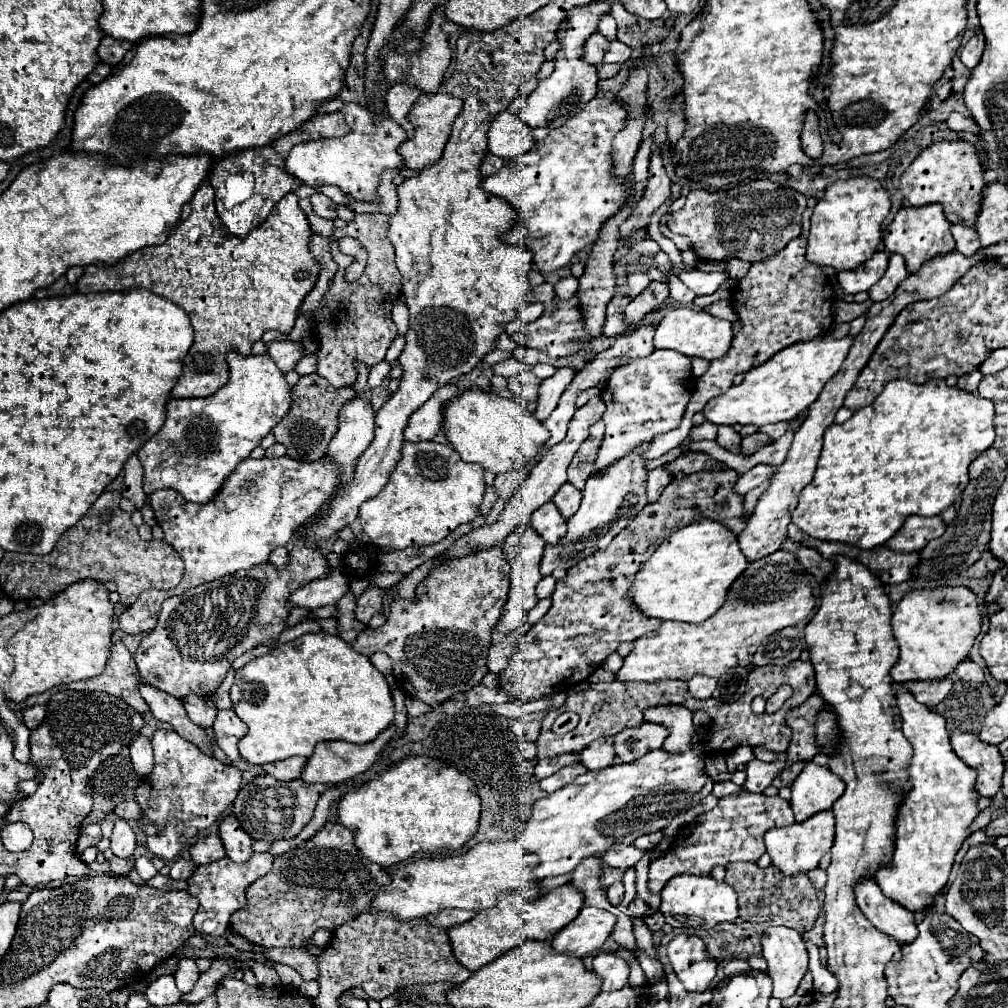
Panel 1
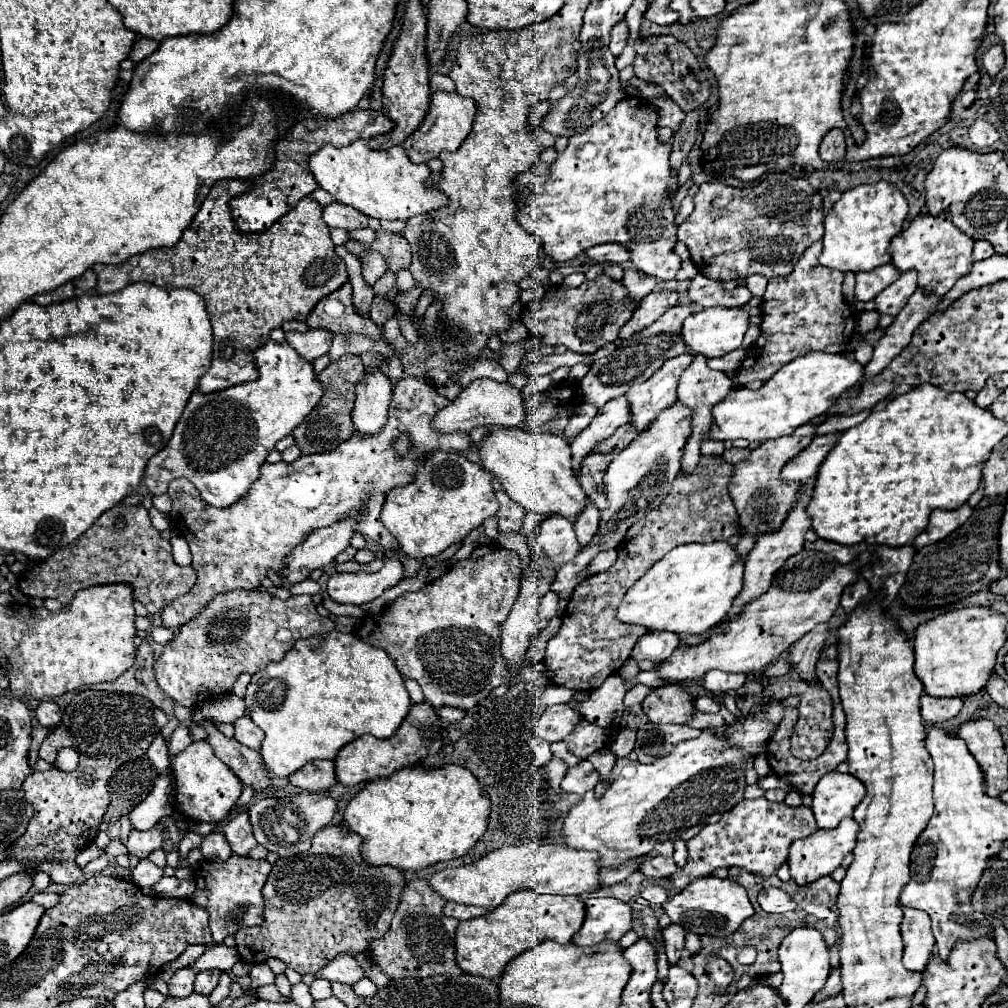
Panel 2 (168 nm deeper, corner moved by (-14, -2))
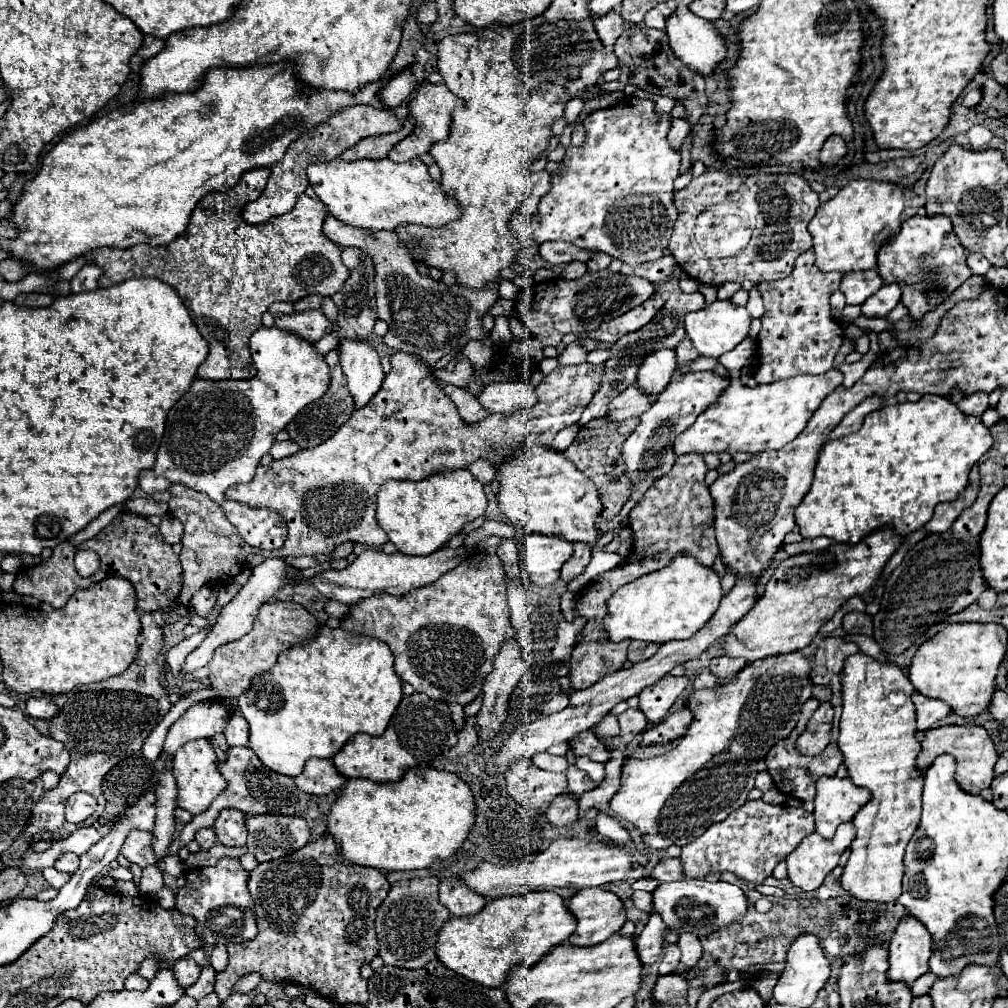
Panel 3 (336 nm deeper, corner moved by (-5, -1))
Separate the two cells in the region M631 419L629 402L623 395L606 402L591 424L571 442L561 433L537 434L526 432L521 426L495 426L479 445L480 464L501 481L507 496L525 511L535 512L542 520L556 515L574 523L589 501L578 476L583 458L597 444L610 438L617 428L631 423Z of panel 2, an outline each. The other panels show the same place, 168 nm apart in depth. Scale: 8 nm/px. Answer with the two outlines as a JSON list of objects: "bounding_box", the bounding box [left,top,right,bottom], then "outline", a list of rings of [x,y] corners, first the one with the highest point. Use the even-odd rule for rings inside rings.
[{"bounding_box":[570,396,631,471],"outline":[[[618,396],[606,402],[598,410],[598,414],[593,418],[591,424],[586,426],[581,434],[572,439],[570,443],[573,469],[579,471],[583,458],[591,452],[592,448],[610,438],[617,428],[631,423],[631,419],[627,397]]]},{"bounding_box":[479,427,589,523],"outline":[[[522,427],[490,429],[479,445],[480,464],[503,484],[504,492],[525,511],[535,512],[542,520],[562,516],[574,523],[589,498],[583,490],[578,471],[573,469],[570,441],[561,433],[526,432]]]}]

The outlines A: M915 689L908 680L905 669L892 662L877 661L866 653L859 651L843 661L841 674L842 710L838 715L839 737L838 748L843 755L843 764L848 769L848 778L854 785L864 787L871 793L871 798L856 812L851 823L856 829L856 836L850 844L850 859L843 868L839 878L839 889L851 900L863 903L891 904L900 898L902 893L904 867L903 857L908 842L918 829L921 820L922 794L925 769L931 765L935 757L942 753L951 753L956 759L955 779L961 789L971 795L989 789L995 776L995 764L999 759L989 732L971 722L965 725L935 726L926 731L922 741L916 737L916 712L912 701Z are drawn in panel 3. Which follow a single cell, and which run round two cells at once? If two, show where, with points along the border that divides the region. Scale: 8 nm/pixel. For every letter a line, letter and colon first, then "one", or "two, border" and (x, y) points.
A: two, border (921, 742), (921, 750), (916, 757), (916, 763), (922, 772)

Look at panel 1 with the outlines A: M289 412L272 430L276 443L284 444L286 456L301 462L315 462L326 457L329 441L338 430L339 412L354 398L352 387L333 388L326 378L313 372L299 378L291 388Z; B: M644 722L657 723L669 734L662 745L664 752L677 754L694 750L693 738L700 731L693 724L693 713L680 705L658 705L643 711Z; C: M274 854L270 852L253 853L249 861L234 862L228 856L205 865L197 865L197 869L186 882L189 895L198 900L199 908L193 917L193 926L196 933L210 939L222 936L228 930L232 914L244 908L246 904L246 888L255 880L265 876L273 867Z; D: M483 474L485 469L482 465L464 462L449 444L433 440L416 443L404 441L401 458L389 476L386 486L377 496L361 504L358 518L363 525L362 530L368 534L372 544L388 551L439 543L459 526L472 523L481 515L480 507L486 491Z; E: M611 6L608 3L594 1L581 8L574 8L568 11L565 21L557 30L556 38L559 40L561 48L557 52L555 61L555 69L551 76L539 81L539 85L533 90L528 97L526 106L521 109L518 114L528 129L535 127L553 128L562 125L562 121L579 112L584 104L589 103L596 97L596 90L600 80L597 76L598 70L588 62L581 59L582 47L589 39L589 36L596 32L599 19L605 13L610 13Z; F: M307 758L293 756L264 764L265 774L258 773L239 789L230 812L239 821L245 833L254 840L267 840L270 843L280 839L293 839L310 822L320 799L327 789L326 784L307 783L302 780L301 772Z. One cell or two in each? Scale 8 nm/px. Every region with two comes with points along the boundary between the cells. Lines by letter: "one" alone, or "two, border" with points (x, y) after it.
A: one
B: one
C: one
D: one
E: one
F: two, border (265, 774), (269, 773), (278, 780), (290, 780), (299, 777)

